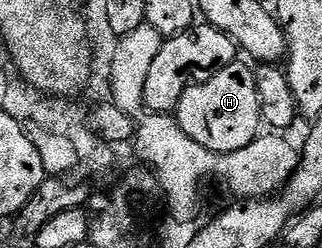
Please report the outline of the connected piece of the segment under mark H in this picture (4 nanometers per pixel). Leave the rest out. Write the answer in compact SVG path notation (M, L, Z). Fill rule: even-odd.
M235 60L228 64L228 68L216 72L212 80L188 88L178 101L176 117L180 128L184 128L184 132L196 140L196 144L204 144L204 148L217 154L236 152L252 144L259 137L261 130L258 129L264 126L254 70L245 64L245 61Z

